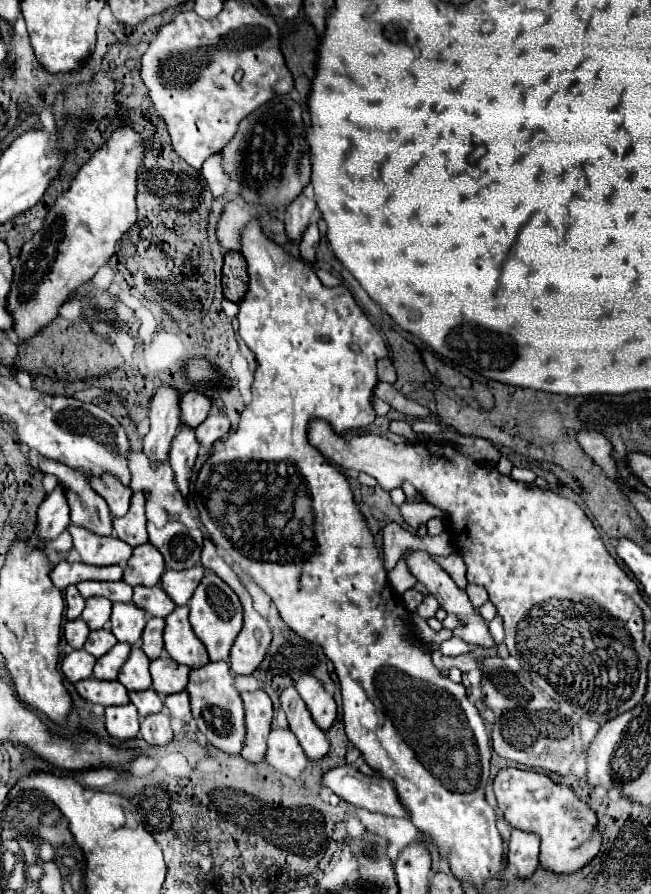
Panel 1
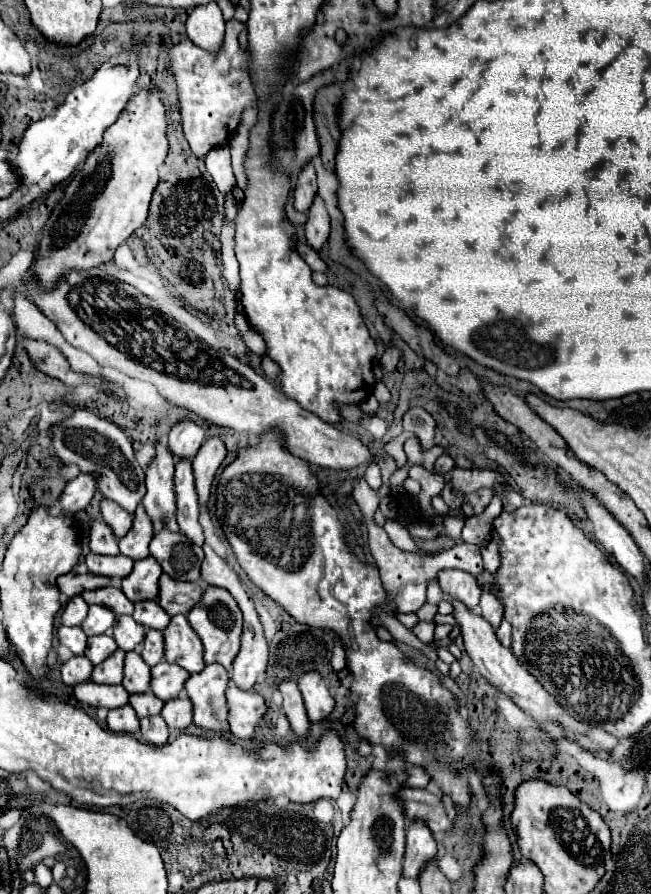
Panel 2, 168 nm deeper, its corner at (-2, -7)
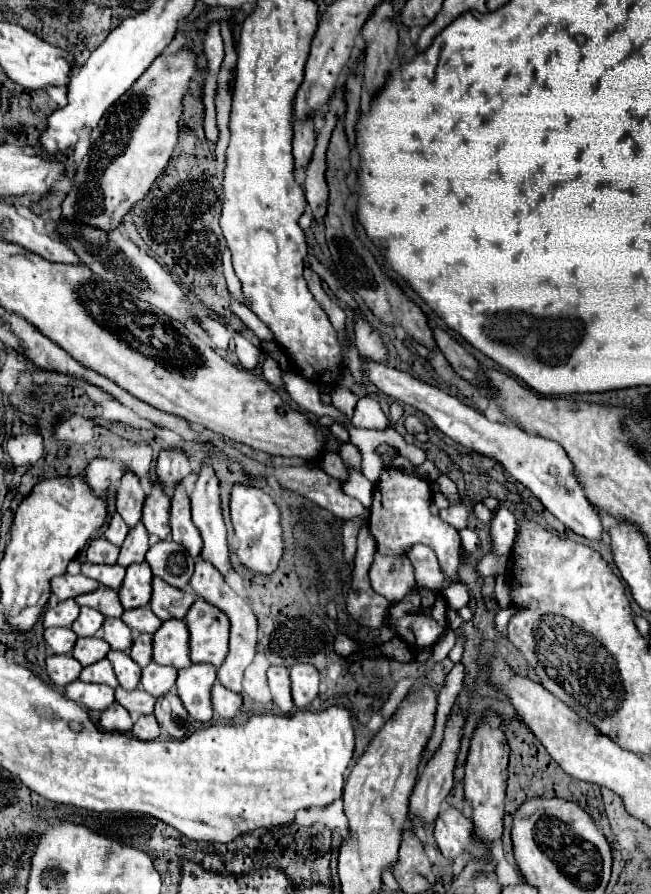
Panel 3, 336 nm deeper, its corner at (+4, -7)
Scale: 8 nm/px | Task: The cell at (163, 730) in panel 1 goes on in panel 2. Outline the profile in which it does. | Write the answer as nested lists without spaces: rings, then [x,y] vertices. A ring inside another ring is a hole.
[[[149,716],[141,720],[141,738],[149,744],[165,744],[169,738],[169,730],[161,716]]]

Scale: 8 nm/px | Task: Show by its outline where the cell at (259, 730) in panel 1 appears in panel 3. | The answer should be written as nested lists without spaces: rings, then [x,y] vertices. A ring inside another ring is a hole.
[[[219,682],[213,686],[211,690],[211,702],[213,702],[213,710],[223,718],[223,720],[233,720],[235,712],[241,708],[243,698],[237,692],[227,690],[225,686],[221,686]]]

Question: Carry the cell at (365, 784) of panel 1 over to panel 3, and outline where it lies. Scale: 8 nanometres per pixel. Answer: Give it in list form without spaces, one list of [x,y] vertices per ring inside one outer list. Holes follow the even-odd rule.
[[[445,808],[439,812],[439,818],[435,822],[435,842],[445,858],[455,860],[463,850],[467,850],[475,858],[483,858],[487,852],[487,846],[481,842],[475,842],[471,838],[471,820],[465,818],[457,808]]]

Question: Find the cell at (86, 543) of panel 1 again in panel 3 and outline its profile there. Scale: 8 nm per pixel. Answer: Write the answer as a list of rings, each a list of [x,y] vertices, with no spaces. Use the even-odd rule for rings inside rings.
[[[85,562],[81,566],[81,572],[89,578],[95,578],[99,584],[109,586],[109,588],[119,588],[123,578],[125,578],[125,568],[117,564],[89,564]]]

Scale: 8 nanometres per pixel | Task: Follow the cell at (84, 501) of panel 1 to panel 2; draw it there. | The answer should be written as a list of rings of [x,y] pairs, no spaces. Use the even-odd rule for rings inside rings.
[[[103,520],[91,522],[89,538],[91,538],[89,546],[91,546],[93,554],[101,554],[101,556],[117,556],[119,554],[117,538],[113,536],[113,532],[109,530],[109,526]]]

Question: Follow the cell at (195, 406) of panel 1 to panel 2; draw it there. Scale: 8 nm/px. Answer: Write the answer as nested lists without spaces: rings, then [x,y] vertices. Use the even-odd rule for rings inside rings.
[[[183,420],[169,432],[167,448],[175,460],[183,460],[183,458],[193,460],[203,440],[205,440],[205,430],[191,420]]]

